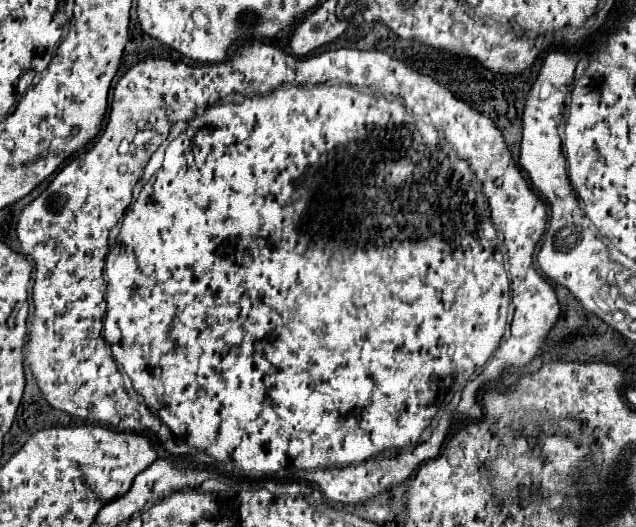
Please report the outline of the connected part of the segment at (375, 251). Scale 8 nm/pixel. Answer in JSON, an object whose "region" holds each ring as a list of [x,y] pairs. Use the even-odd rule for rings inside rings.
{"region":[[[254,41],[254,43],[248,43],[248,45],[244,45],[244,47],[240,47],[240,51],[238,51],[238,53],[236,53],[236,55],[234,55],[234,57],[232,57],[232,59],[228,59],[228,61],[226,61],[226,63],[218,63],[218,65],[202,65],[202,67],[192,67],[192,65],[186,65],[186,63],[172,63],[172,61],[162,61],[162,59],[150,59],[150,57],[148,57],[148,59],[146,59],[146,65],[144,65],[144,61],[142,61],[142,63],[138,63],[138,65],[134,65],[134,67],[132,67],[132,69],[130,69],[130,71],[126,71],[126,73],[124,73],[124,75],[122,75],[122,77],[120,77],[120,81],[118,81],[118,83],[116,83],[116,87],[114,87],[114,95],[112,95],[112,105],[110,105],[110,115],[108,115],[108,123],[106,123],[106,129],[104,129],[104,131],[102,131],[102,133],[100,133],[100,135],[98,135],[98,137],[96,137],[96,141],[94,141],[94,145],[90,145],[90,147],[88,147],[88,149],[86,149],[86,151],[84,151],[84,153],[80,153],[80,155],[76,155],[76,157],[74,157],[74,159],[70,159],[70,161],[68,161],[68,163],[66,163],[66,165],[64,165],[64,169],[62,169],[62,171],[60,171],[60,173],[58,173],[58,175],[56,175],[56,177],[54,177],[54,179],[52,179],[52,183],[50,183],[50,185],[48,185],[48,189],[46,189],[46,191],[44,191],[44,193],[42,193],[42,195],[40,195],[40,197],[36,197],[36,199],[34,199],[34,201],[32,201],[32,203],[30,203],[30,205],[28,205],[28,207],[26,207],[26,209],[24,209],[24,211],[22,211],[22,215],[20,215],[20,219],[18,219],[18,225],[16,225],[16,233],[18,233],[18,239],[20,239],[20,245],[22,245],[22,253],[24,253],[24,255],[30,255],[30,257],[32,257],[32,259],[34,259],[34,261],[36,261],[36,275],[34,275],[34,289],[32,289],[32,299],[34,299],[34,319],[32,319],[32,325],[30,325],[30,339],[28,339],[28,345],[26,345],[26,359],[28,359],[28,363],[30,363],[30,367],[32,367],[32,373],[34,373],[34,379],[36,379],[36,383],[38,383],[38,387],[40,387],[40,391],[42,391],[42,393],[44,393],[44,397],[46,397],[46,401],[48,401],[48,403],[50,403],[50,405],[52,405],[52,407],[54,407],[54,409],[60,409],[60,411],[66,411],[66,413],[68,413],[68,415],[72,415],[72,417],[80,417],[80,419],[86,419],[86,421],[92,421],[92,423],[100,423],[100,425],[108,425],[108,427],[112,427],[112,429],[116,429],[116,431],[134,431],[134,433],[140,433],[140,431],[150,431],[150,433],[154,433],[154,435],[156,435],[156,437],[158,437],[158,439],[160,439],[160,443],[162,443],[162,445],[164,445],[164,449],[166,449],[166,451],[168,451],[168,453],[172,453],[172,455],[182,455],[182,451],[180,451],[180,439],[184,439],[184,441],[186,441],[186,443],[188,443],[188,445],[192,445],[192,447],[196,447],[196,449],[200,449],[200,451],[204,451],[204,453],[208,453],[208,455],[210,455],[210,457],[214,457],[214,459],[218,459],[218,461],[226,461],[226,463],[228,463],[228,461],[230,461],[230,463],[232,463],[232,465],[236,465],[236,467],[238,467],[238,469],[242,469],[242,471],[246,471],[246,473],[268,473],[268,474],[266,474],[266,475],[258,475],[258,476],[251,476],[251,477],[249,477],[249,476],[246,476],[246,477],[248,477],[248,478],[254,478],[254,479],[255,479],[255,478],[258,478],[258,480],[261,480],[261,479],[262,479],[262,480],[270,480],[270,478],[271,478],[271,479],[278,479],[278,478],[279,478],[279,477],[280,477],[280,474],[281,474],[281,473],[282,473],[282,472],[284,472],[284,470],[285,470],[285,469],[289,469],[289,470],[293,470],[293,471],[295,471],[295,472],[298,472],[298,479],[304,479],[304,481],[312,481],[312,483],[316,483],[316,485],[318,485],[318,487],[320,487],[320,489],[322,489],[322,493],[324,493],[324,495],[326,495],[326,497],[328,497],[328,499],[330,499],[330,501],[336,501],[336,503],[358,503],[358,501],[364,501],[364,499],[368,499],[368,497],[374,497],[374,495],[376,495],[376,493],[380,493],[380,491],[384,491],[384,489],[390,489],[390,487],[392,487],[392,485],[398,485],[398,483],[402,483],[402,481],[404,481],[404,479],[408,479],[408,477],[410,477],[410,473],[412,473],[412,471],[414,471],[414,469],[416,469],[416,467],[418,467],[418,465],[422,465],[422,463],[424,463],[424,461],[428,461],[428,459],[432,459],[432,457],[436,457],[436,455],[438,455],[438,451],[440,451],[440,447],[442,447],[442,441],[444,441],[444,437],[446,437],[446,433],[448,433],[448,429],[450,429],[450,425],[452,425],[452,419],[454,419],[454,417],[456,417],[456,419],[462,419],[462,417],[470,417],[470,419],[478,419],[478,417],[480,417],[480,415],[482,415],[482,409],[480,409],[480,405],[478,405],[478,389],[480,389],[480,387],[482,387],[482,385],[484,385],[484,383],[486,383],[486,381],[496,381],[496,379],[498,379],[498,375],[500,375],[500,373],[502,373],[502,371],[504,371],[504,369],[506,369],[506,367],[524,367],[524,365],[528,365],[528,363],[530,363],[530,361],[532,361],[532,357],[534,357],[534,355],[536,355],[536,353],[538,353],[538,351],[540,351],[540,345],[542,345],[542,341],[544,341],[544,337],[546,337],[546,335],[548,335],[548,331],[550,331],[550,329],[552,329],[552,325],[554,325],[554,323],[556,323],[556,319],[558,319],[558,315],[560,315],[560,307],[558,307],[558,301],[556,301],[556,295],[554,295],[554,289],[552,289],[552,285],[550,285],[550,283],[548,283],[548,281],[546,281],[546,279],[542,279],[542,277],[540,277],[540,275],[538,275],[538,271],[536,271],[536,267],[534,267],[534,263],[532,263],[532,255],[534,255],[534,249],[536,249],[536,243],[538,243],[538,241],[540,241],[540,237],[542,237],[542,233],[544,233],[544,227],[546,227],[546,205],[544,205],[544,203],[542,203],[542,201],[540,201],[540,197],[538,197],[538,195],[536,195],[536,193],[534,193],[534,191],[532,191],[532,189],[530,189],[530,187],[528,187],[528,183],[526,183],[526,181],[524,181],[524,177],[522,177],[522,173],[520,173],[520,169],[518,169],[518,167],[516,167],[516,163],[514,163],[514,159],[512,159],[512,155],[510,155],[510,151],[508,151],[508,147],[506,147],[506,143],[504,143],[504,139],[502,139],[502,133],[500,133],[500,131],[498,131],[498,127],[496,127],[496,125],[494,125],[494,121],[492,121],[492,119],[488,119],[488,117],[484,117],[484,115],[480,115],[480,113],[478,113],[478,111],[474,111],[474,109],[472,109],[472,107],[470,107],[470,105],[466,105],[466,103],[464,103],[464,101],[460,101],[460,99],[456,99],[456,97],[454,97],[454,95],[452,95],[452,93],[450,93],[450,89],[446,89],[446,87],[444,87],[444,85],[438,85],[438,83],[436,83],[436,81],[434,81],[434,79],[432,79],[432,77],[428,77],[428,75],[422,75],[422,73],[418,73],[418,71],[414,71],[414,69],[412,69],[412,67],[408,67],[408,65],[404,65],[404,63],[402,63],[402,61],[398,61],[398,59],[392,59],[392,57],[390,57],[390,55],[386,55],[386,53],[384,53],[384,51],[370,51],[370,50],[374,50],[374,49],[359,49],[359,50],[365,50],[365,51],[358,51],[358,49],[336,49],[336,51],[330,51],[330,53],[322,53],[322,55],[318,55],[318,57],[310,57],[310,59],[299,59],[299,58],[298,58],[298,57],[294,57],[294,56],[293,56],[293,55],[286,55],[286,53],[284,53],[284,51],[280,51],[280,49],[276,49],[276,47],[272,47],[272,45],[264,45],[264,43],[260,43],[260,41]],[[172,111],[180,111],[180,119],[178,119],[178,121],[176,121],[176,123],[168,123],[168,127],[172,127],[172,129],[170,129],[170,131],[168,131],[168,137],[166,137],[166,141],[164,141],[164,143],[162,143],[162,145],[160,145],[160,147],[158,147],[158,149],[156,149],[156,151],[154,151],[154,153],[152,153],[152,149],[146,149],[146,145],[142,145],[142,147],[144,147],[144,151],[140,151],[140,147],[136,147],[136,145],[140,145],[140,119],[146,119],[146,121],[148,121],[148,119],[150,119],[150,117],[154,117],[154,115],[158,115],[158,121],[166,121],[166,115],[172,115]],[[464,159],[466,159],[466,161],[468,161],[468,163],[470,163],[470,167],[474,167],[474,175],[476,175],[476,179],[478,179],[478,183],[482,183],[482,191],[480,191],[480,187],[478,187],[478,185],[476,185],[476,181],[474,181],[474,179],[472,179],[472,169],[470,169],[470,167],[468,167],[468,163],[464,163]],[[140,181],[148,181],[148,183],[146,183],[146,185],[144,185],[144,187],[142,187],[142,191],[140,191]],[[122,213],[124,213],[124,219],[122,219],[122,227],[120,227],[120,235],[118,235],[118,237],[116,237],[116,241],[114,241],[114,245],[112,245],[112,247],[110,247],[110,253],[108,253],[108,252],[109,252],[109,242],[108,242],[108,237],[109,237],[109,235],[108,235],[108,233],[110,233],[110,230],[111,230],[111,229],[112,229],[112,227],[114,227],[114,225],[116,225],[116,223],[118,223],[118,219],[120,219],[120,217],[122,217]],[[105,259],[106,259],[106,275],[108,275],[108,291],[106,291],[106,285],[104,285],[104,276],[103,276],[103,275],[104,275],[104,266],[105,266]],[[104,337],[106,337],[106,341],[108,341],[108,343],[110,343],[110,349],[112,349],[112,355],[114,355],[114,359],[116,359],[116,363],[118,363],[118,365],[120,365],[120,367],[122,367],[122,369],[124,369],[124,373],[126,373],[126,375],[128,375],[128,377],[130,377],[130,379],[132,379],[132,385],[134,385],[134,389],[136,389],[136,391],[138,391],[138,393],[140,393],[140,395],[142,395],[142,397],[144,397],[144,403],[146,403],[146,405],[144,405],[144,403],[136,403],[136,399],[130,399],[130,397],[128,397],[128,391],[108,391],[108,379],[112,379],[112,371],[116,371],[116,367],[92,367],[92,363],[96,363],[96,359],[100,359],[100,363],[104,363],[104,343],[106,343],[106,341],[104,341]],[[487,362],[488,362],[488,365],[486,365],[486,377],[474,377],[474,379],[472,379],[472,381],[468,381],[468,380],[469,380],[469,379],[470,379],[470,375],[472,375],[472,373],[474,373],[474,371],[476,371],[476,367],[480,367],[480,365],[485,365],[485,364],[486,364],[486,363],[487,363]],[[461,388],[464,388],[464,389],[462,389],[462,397],[460,397],[460,403],[458,403],[458,407],[456,407],[456,413],[454,413],[454,417],[450,417],[450,419],[446,419],[446,421],[442,421],[442,423],[432,423],[432,419],[434,419],[434,417],[436,417],[436,413],[438,413],[438,409],[440,409],[440,395],[442,395],[442,393],[444,393],[444,391],[448,391],[448,390],[451,390],[451,391],[452,391],[452,390],[453,390],[453,391],[458,391],[458,390],[460,390],[460,389],[461,389]]]}

